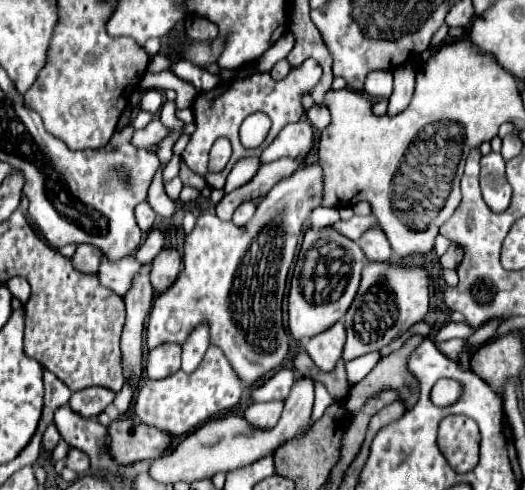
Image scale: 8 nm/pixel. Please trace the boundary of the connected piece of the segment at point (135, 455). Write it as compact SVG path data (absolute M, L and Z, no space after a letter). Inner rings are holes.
M116 419L110 423L110 453L118 465L156 459L166 453L172 439L174 435L134 419Z

